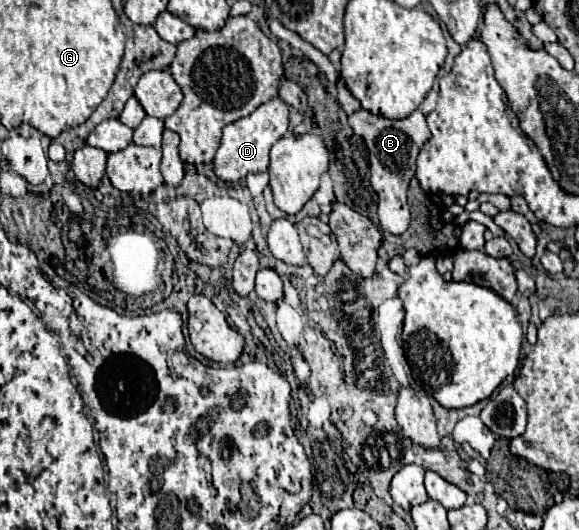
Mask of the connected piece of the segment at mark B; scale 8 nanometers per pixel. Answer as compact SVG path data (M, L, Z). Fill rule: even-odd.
M359 110L349 116L349 124L357 136L365 140L369 152L369 172L371 172L371 186L377 192L377 218L383 232L389 234L403 234L410 225L411 214L407 202L409 180L415 172L415 160L421 150L421 144L431 136L425 116L421 110L415 110L411 116L403 120L389 120L383 116L373 116L367 110Z

